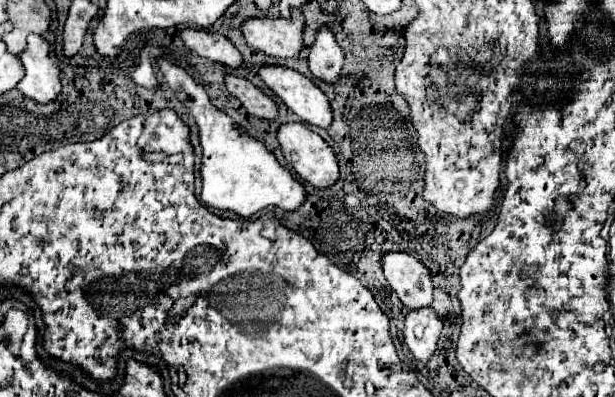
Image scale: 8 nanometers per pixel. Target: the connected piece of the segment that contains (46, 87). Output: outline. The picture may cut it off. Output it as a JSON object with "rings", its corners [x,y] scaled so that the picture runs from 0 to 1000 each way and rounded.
{"rings":[[[49,88],[42,123],[29,139],[29,149],[39,164],[42,184],[36,204],[26,214],[26,224],[62,259],[88,254],[101,214],[98,174],[88,159],[78,103],[65,88]]]}

